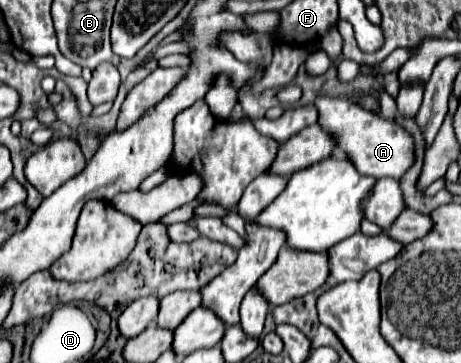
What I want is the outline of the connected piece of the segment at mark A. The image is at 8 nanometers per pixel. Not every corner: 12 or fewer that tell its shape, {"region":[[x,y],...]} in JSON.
{"region":[[318,96],[318,124],[360,174],[398,180],[414,142],[346,98]]}

